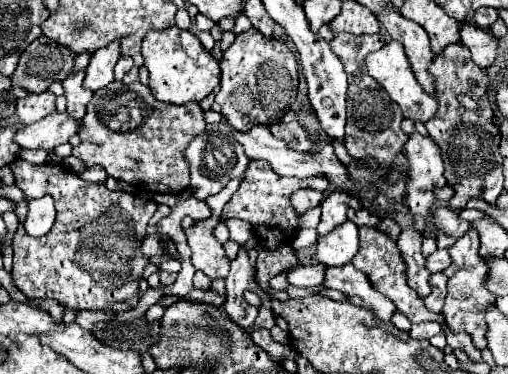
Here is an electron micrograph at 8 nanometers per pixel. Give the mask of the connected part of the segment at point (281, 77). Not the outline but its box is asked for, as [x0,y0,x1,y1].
[215,29,297,131]

